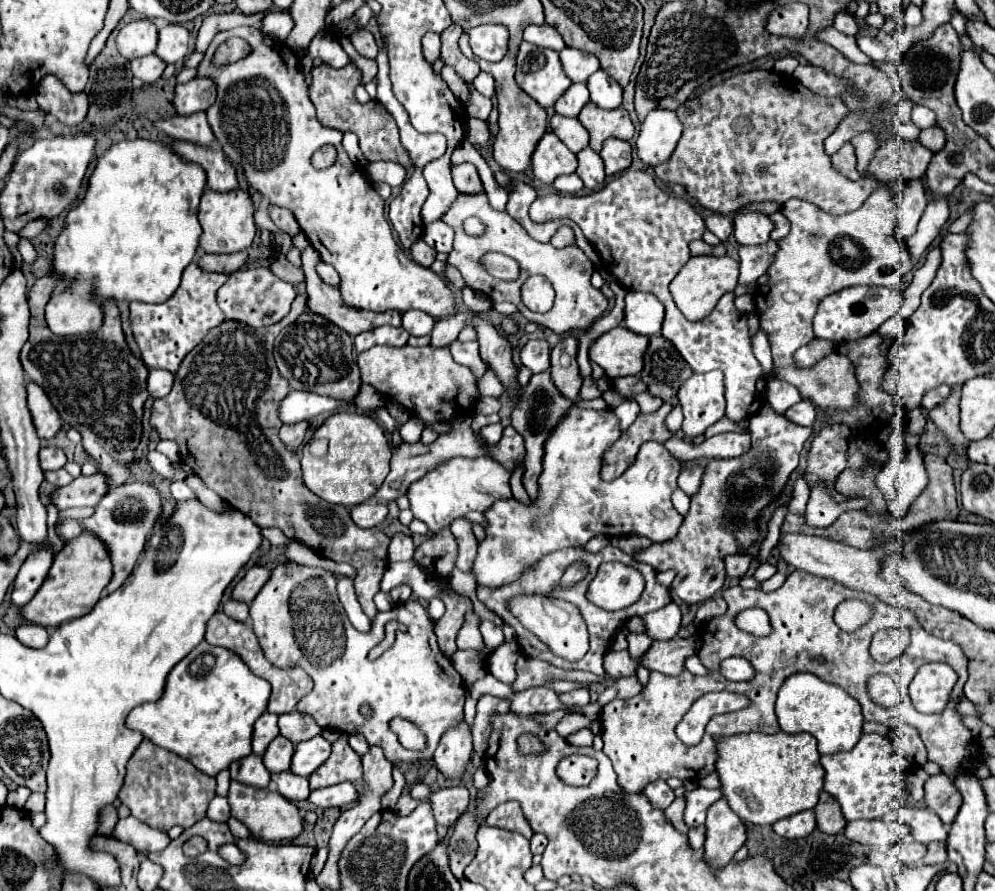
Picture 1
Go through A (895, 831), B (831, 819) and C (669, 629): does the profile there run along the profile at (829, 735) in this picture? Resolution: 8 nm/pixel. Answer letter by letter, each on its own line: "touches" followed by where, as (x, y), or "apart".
A: apart
B: apart
C: apart

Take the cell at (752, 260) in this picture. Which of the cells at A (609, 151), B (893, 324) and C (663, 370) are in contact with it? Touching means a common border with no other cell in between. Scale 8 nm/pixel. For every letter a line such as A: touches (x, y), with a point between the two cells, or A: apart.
A: apart
B: apart
C: apart

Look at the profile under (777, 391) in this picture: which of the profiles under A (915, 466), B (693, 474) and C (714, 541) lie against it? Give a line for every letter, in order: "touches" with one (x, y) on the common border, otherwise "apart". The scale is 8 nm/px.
A: apart
B: apart
C: touches (773, 408)

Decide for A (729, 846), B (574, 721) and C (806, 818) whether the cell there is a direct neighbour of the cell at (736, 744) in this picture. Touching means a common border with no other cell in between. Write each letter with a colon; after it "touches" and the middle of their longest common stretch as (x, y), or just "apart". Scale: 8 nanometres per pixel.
A: touches (733, 810)
B: apart
C: touches (792, 815)

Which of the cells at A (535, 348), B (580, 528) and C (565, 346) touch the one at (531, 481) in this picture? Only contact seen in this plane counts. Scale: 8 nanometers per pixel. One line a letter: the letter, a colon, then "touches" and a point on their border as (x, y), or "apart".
A: touches (540, 371)
B: touches (542, 453)
C: touches (557, 388)

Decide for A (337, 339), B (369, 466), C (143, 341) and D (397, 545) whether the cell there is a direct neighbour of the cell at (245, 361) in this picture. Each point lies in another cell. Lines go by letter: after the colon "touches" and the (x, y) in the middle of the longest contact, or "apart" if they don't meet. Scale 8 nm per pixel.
A: touches (276, 365)
B: touches (329, 502)
C: touches (197, 345)
D: touches (386, 550)

